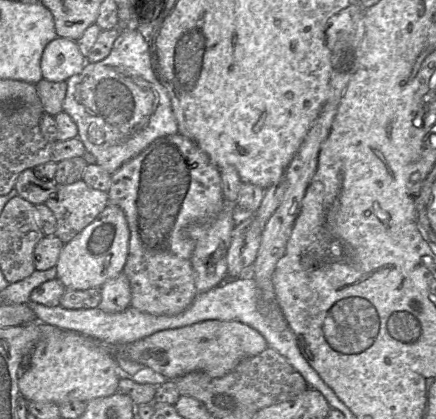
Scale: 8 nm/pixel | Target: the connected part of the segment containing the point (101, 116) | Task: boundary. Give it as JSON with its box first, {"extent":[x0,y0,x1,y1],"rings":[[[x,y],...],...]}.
{"extent":[62,20,178,174],"rings":[[[134,20],[136,27],[121,29],[110,54],[96,63],[86,61],[81,73],[70,77],[67,82],[66,96],[62,105],[78,128],[78,138],[86,151],[96,159],[96,164],[113,174],[125,162],[145,150],[158,138],[178,133],[169,94],[160,83],[152,67],[151,48],[148,36],[138,27],[144,27],[140,20]]]}

